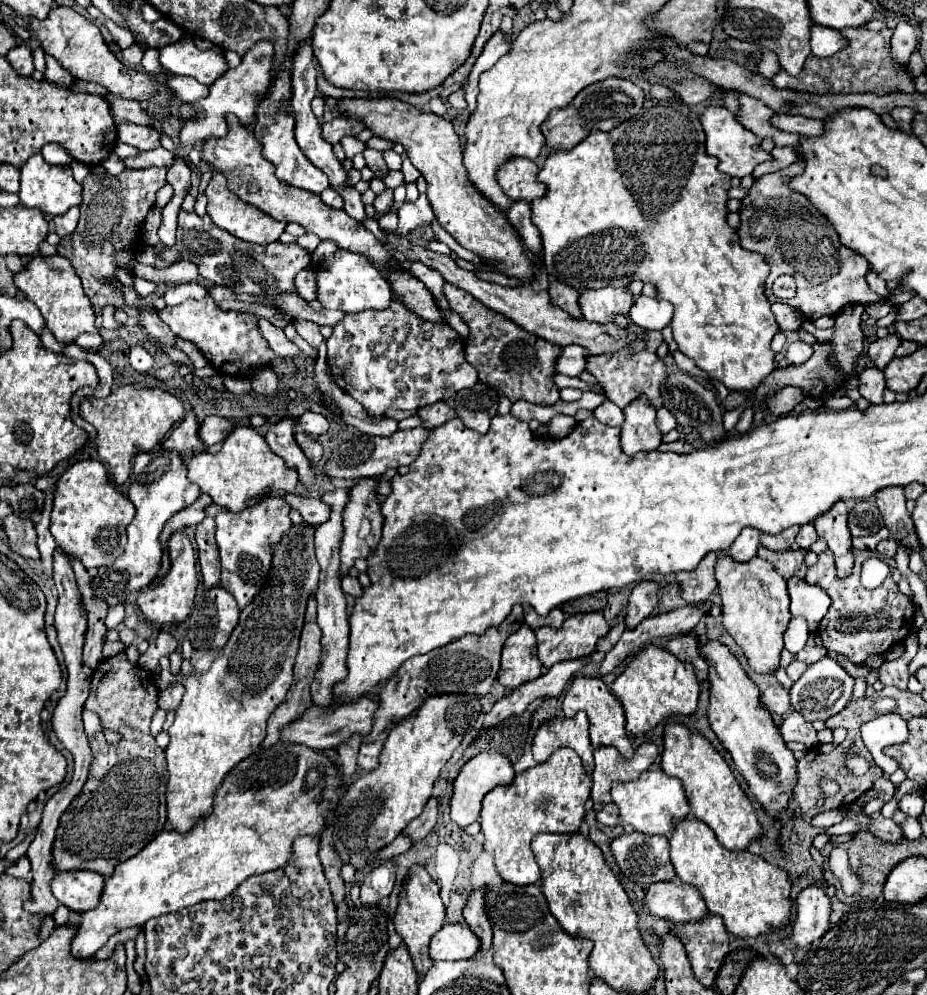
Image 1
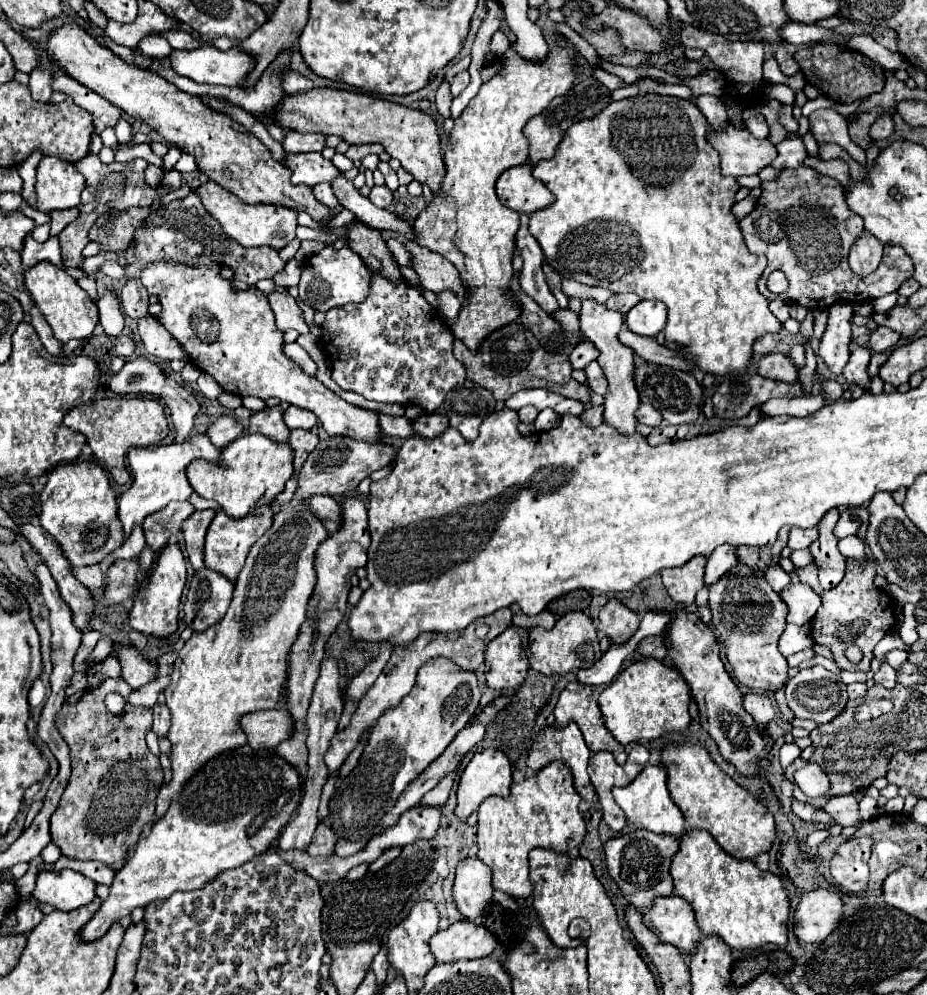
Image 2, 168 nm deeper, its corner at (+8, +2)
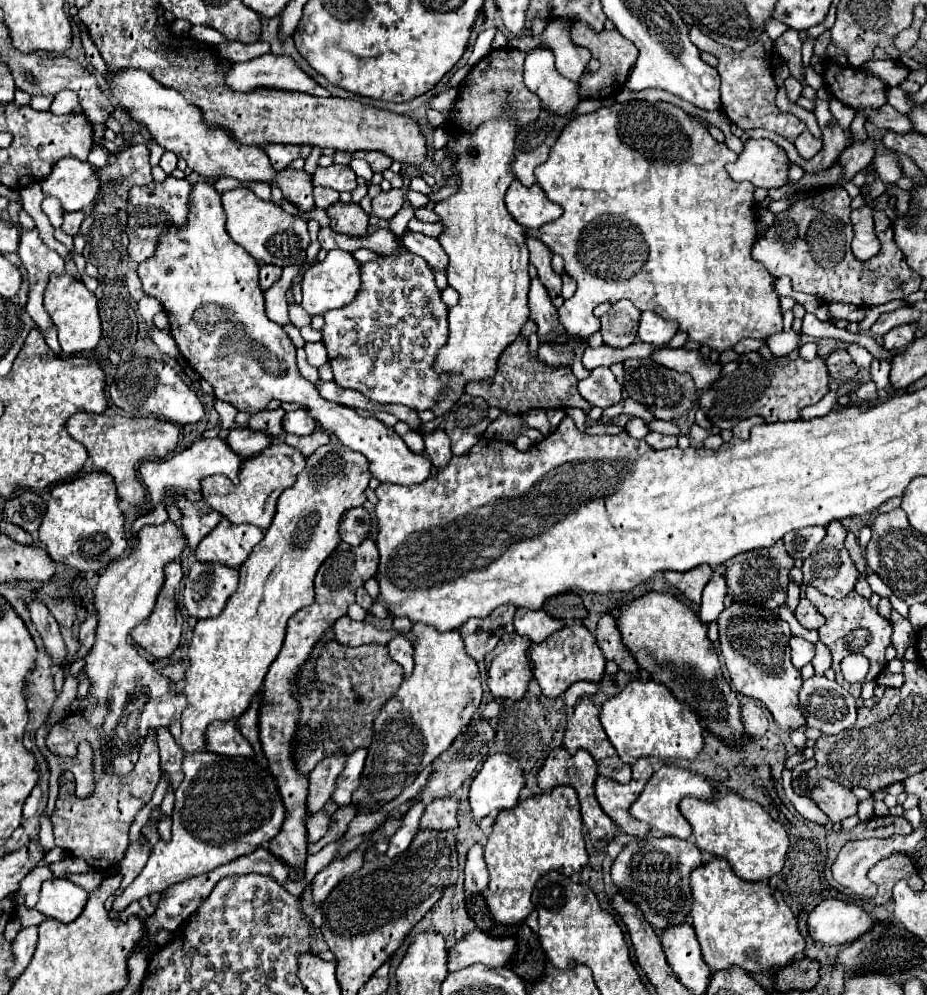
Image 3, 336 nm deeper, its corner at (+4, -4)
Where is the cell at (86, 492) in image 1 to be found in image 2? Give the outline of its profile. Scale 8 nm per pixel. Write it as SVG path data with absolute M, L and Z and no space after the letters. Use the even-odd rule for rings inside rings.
M79 461L79 463L65 463L55 467L49 473L49 481L41 493L41 515L39 515L41 527L53 535L53 539L59 543L63 555L71 565L95 565L105 559L113 549L121 547L125 543L125 533L121 527L121 521L117 517L117 495L111 489L109 477L105 469L95 461Z

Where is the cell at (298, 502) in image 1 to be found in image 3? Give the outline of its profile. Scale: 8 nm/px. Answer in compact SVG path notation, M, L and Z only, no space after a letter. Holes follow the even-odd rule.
M357 507L357 509L351 509L343 515L339 533L345 543L359 545L369 535L369 529L371 529L369 513L363 507Z

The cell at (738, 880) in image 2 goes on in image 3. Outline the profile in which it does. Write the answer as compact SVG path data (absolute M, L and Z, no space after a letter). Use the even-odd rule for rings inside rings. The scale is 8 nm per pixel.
M711 857L707 863L699 865L697 871L691 871L689 883L693 891L689 917L703 951L703 959L711 967L711 971L729 969L731 965L737 965L749 973L755 973L759 969L769 969L775 965L783 967L791 963L793 957L805 949L805 941L797 929L795 915L783 901L781 891L771 887L767 881L743 881L733 873L727 861L719 857Z

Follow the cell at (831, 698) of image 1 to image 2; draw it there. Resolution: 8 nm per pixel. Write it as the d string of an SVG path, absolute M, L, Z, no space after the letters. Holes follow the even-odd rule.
M825 667L801 669L785 687L787 703L797 719L813 719L815 723L831 723L837 715L845 711L847 705L847 685L839 679L839 675L827 671Z

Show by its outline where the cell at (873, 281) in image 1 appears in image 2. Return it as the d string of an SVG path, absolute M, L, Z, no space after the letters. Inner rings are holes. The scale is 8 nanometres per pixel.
M863 231L849 249L849 265L853 273L865 277L877 269L881 255L883 255L883 243L875 239L871 233Z

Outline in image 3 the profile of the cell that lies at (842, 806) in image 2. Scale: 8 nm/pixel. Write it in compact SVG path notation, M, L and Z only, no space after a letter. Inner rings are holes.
M819 781L809 797L833 823L841 823L843 819L857 815L857 797L845 787L841 787L837 781Z

